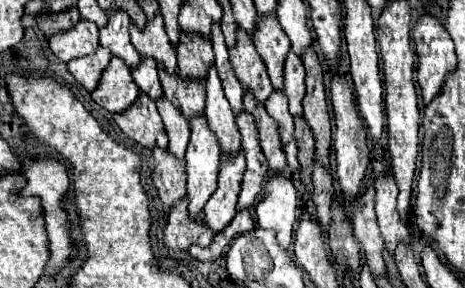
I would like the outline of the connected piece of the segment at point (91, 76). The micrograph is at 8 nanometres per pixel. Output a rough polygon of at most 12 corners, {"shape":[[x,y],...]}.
{"shape":[[99,47],[91,55],[71,59],[69,71],[93,91],[109,65],[111,51]]}

